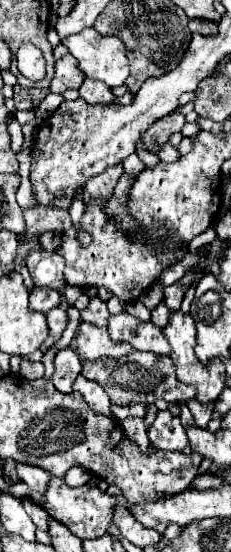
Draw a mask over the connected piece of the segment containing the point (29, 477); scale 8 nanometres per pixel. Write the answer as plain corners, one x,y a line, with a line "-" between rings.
16,464
18,476
22,482
28,484
28,488
36,494
44,494
44,488
48,488
48,480
52,478
50,472
44,472
38,466
28,466
28,464

